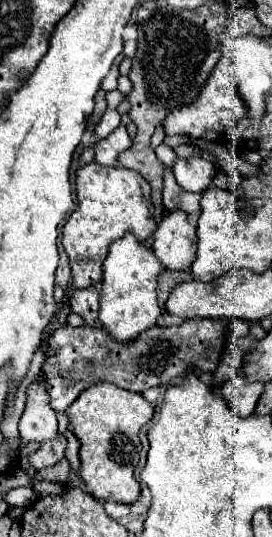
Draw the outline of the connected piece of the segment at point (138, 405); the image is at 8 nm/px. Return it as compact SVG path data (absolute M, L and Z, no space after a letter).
M111 383L91 385L67 409L69 429L79 439L79 459L83 489L97 501L113 501L131 505L139 499L139 483L135 481L135 467L139 463L139 429L153 417L153 405L141 395L123 391Z

